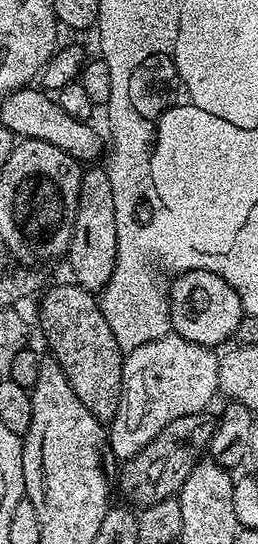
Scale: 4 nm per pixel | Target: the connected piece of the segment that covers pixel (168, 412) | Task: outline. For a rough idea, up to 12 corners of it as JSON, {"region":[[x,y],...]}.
{"region":[[167,333],[129,351],[108,450],[203,413],[219,355]]}

